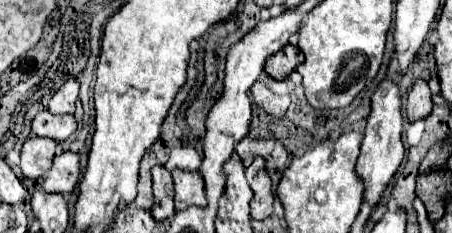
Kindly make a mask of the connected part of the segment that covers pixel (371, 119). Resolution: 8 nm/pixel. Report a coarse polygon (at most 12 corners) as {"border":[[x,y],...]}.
{"border":[[400,76],[372,96],[356,174],[376,206],[404,160]]}

